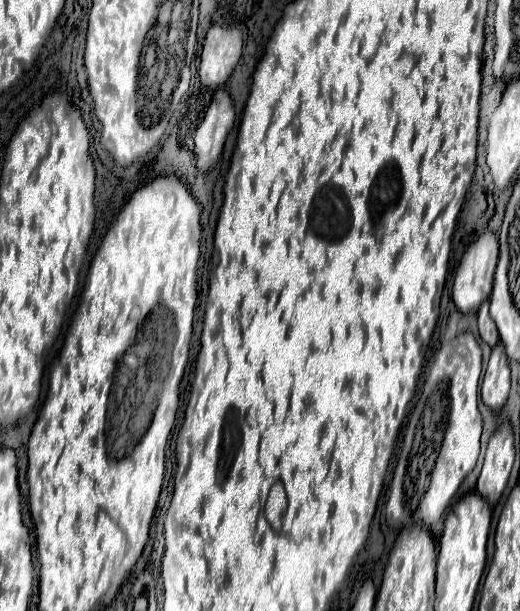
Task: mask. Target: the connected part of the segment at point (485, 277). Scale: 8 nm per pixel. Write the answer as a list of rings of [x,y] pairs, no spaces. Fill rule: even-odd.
[[[484,231],[462,255],[454,275],[452,301],[462,313],[476,313],[478,305],[490,295],[498,261],[498,237]]]

